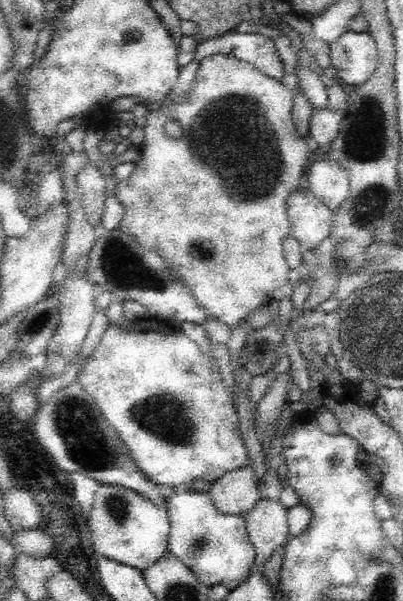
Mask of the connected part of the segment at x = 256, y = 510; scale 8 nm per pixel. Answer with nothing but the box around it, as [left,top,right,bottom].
[245,499,289,571]

